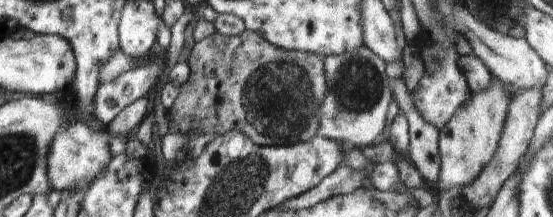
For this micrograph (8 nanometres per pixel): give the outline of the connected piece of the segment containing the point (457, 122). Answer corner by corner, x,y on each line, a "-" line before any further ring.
493,80
488,88
480,92
471,92
471,97
467,102
439,130
441,174
437,182
436,193
447,191
447,188
470,184
492,160
504,128
511,97
507,86
499,80

